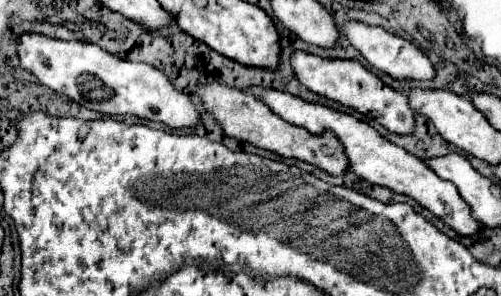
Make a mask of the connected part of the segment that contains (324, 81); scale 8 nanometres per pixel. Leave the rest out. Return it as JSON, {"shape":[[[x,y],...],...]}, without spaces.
{"shape":[[[295,51],[291,57],[293,71],[297,79],[311,89],[313,93],[327,97],[331,101],[337,101],[345,107],[351,107],[369,119],[375,119],[383,125],[387,125],[387,131],[397,135],[411,135],[415,133],[415,113],[409,107],[409,99],[401,95],[399,91],[387,87],[377,75],[367,71],[359,61],[343,61],[343,59],[321,59],[317,55]]]}

